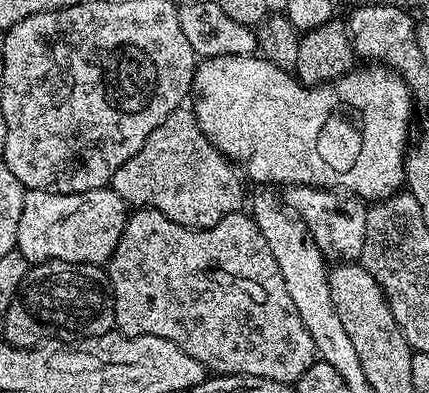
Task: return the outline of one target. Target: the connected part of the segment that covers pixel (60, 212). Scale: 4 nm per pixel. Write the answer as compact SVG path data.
M107 186L87 192L45 192L30 190L22 197L20 220L16 226L16 251L31 265L45 264L48 260L59 260L69 264L105 265L118 245L122 229L126 227L128 205Z

